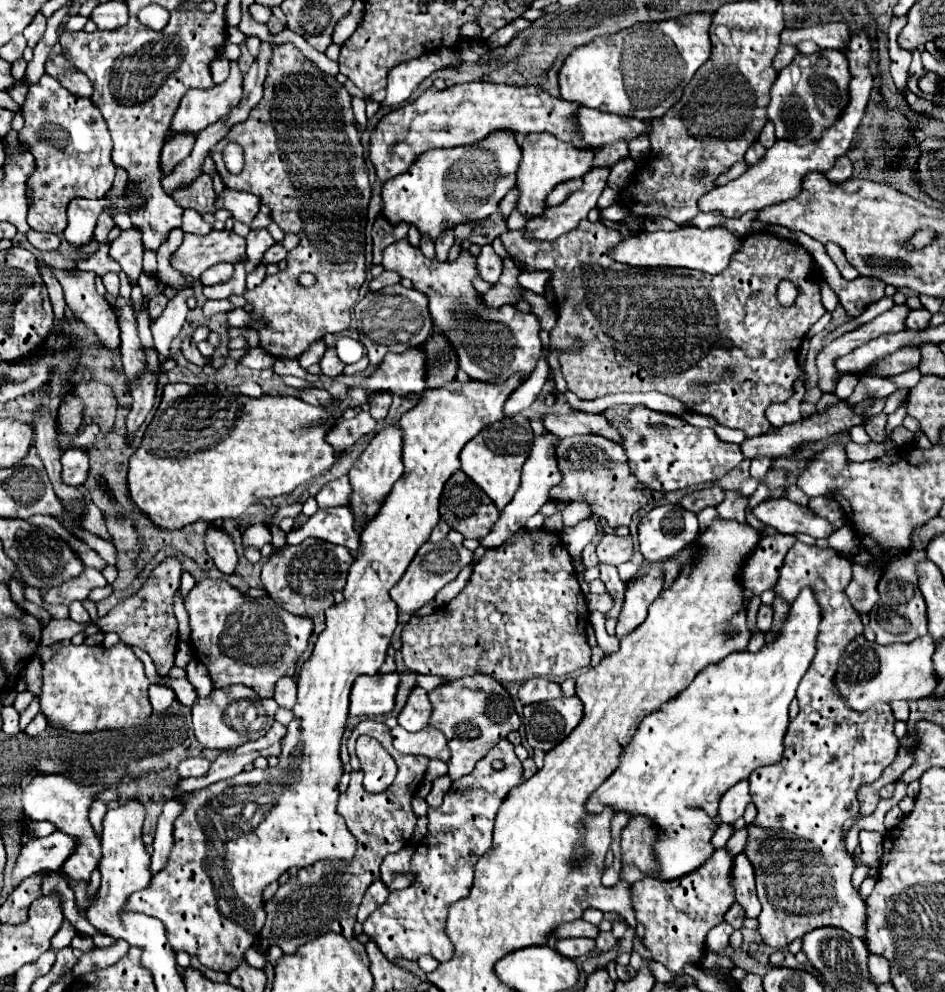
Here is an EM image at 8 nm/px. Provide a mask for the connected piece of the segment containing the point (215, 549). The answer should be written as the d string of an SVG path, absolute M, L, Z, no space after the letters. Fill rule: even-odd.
M208 523L206 533L204 533L204 545L208 555L214 559L214 565L222 571L222 573L234 573L238 555L234 549L234 543L230 539L230 535L224 531L224 527Z

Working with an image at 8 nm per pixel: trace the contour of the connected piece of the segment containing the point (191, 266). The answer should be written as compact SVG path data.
M210 231L208 235L184 233L182 245L170 257L170 265L184 275L200 279L200 275L222 261L236 263L244 257L244 239L234 231Z

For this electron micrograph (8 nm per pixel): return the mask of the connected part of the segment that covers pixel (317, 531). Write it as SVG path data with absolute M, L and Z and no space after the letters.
M338 505L338 507L324 507L318 509L304 527L298 531L288 533L286 545L294 545L304 541L306 537L320 537L324 541L332 541L336 545L344 545L350 551L356 551L360 545L360 535L354 533L352 529L354 515L348 505Z

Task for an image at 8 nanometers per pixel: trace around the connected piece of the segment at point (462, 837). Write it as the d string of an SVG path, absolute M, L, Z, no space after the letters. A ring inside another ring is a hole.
M504 739L500 741L494 749L488 751L488 755L481 759L475 766L472 773L460 777L458 781L452 783L452 789L444 795L444 803L440 807L428 807L428 835L416 845L414 855L412 855L412 869L416 869L416 877L412 885L404 891L392 891L386 899L384 905L380 905L364 923L364 933L368 933L378 947L386 953L390 961L398 957L406 959L418 959L422 955L432 955L438 961L448 961L454 955L452 941L446 933L446 917L448 917L448 907L458 901L460 897L468 895L468 889L472 887L472 875L474 875L474 865L480 855L484 855L490 845L492 845L492 827L494 827L494 817L502 802L508 795L512 787L516 787L522 781L522 763L514 753L514 745ZM495 760L504 761L502 771L494 771L492 762Z

